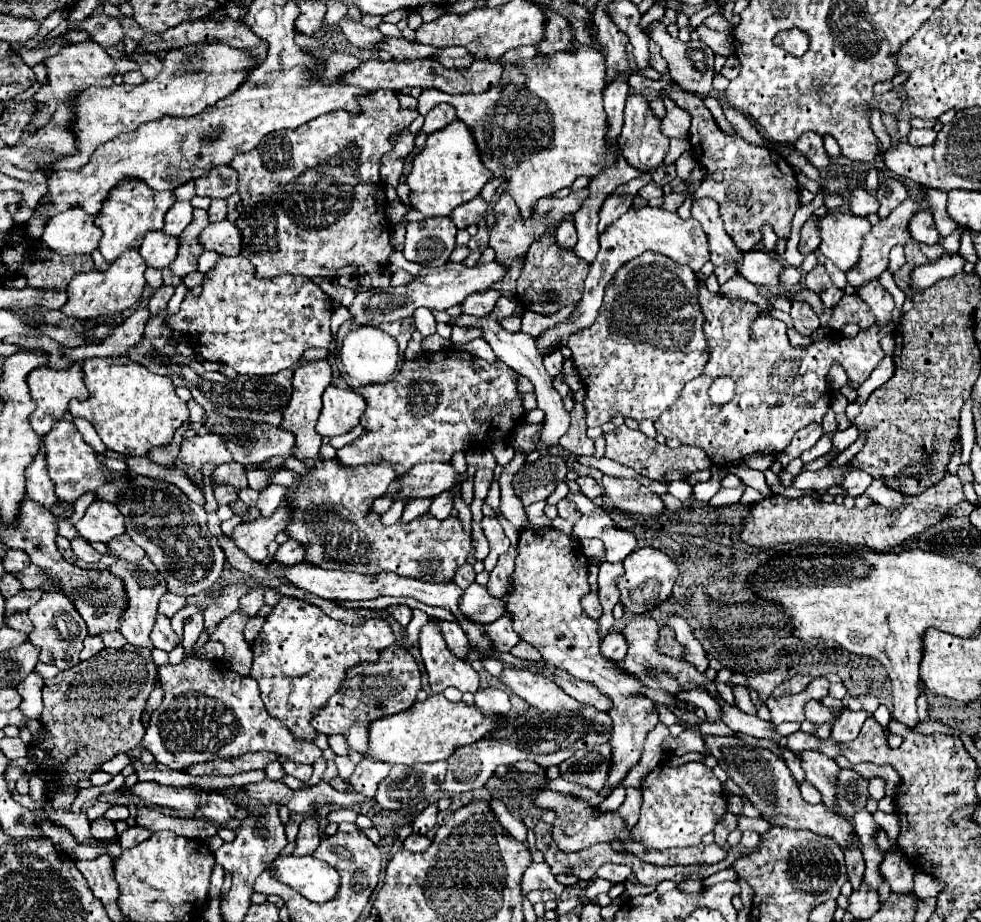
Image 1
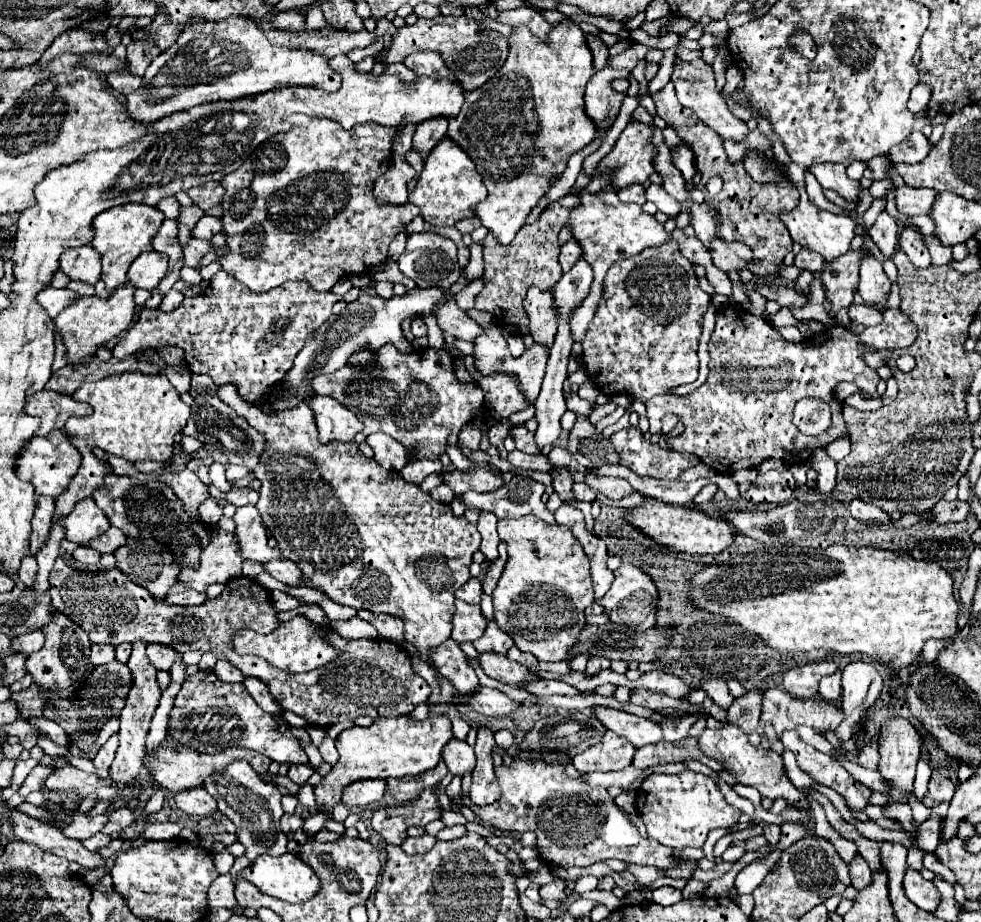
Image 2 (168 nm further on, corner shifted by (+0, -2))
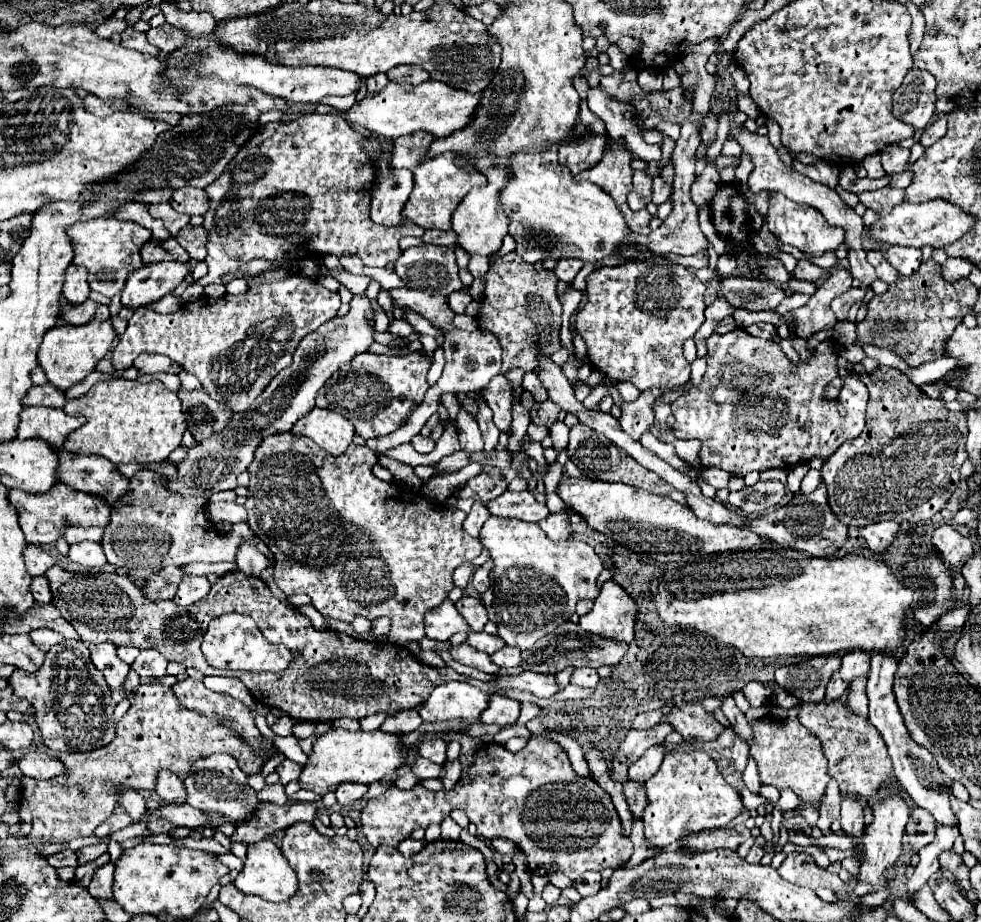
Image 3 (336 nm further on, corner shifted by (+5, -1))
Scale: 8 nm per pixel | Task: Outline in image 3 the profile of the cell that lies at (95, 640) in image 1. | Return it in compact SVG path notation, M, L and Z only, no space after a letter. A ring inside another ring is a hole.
M110 643L90 645L90 653L92 653L92 663L102 671L102 675L106 677L106 683L112 689L122 687L122 683L130 671L130 665L126 665L122 659L118 659L116 645L110 645Z

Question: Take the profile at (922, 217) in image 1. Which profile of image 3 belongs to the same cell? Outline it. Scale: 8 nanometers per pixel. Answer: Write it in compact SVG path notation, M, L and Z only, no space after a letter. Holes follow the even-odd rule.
M892 245L886 251L886 259L900 275L912 275L918 271L918 267L922 263L922 251L914 249L914 247Z

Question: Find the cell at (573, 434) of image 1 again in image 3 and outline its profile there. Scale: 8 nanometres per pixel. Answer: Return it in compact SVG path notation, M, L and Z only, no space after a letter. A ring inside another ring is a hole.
M578 423L570 429L570 443L568 443L568 457L576 463L578 469L582 469L586 473L588 479L598 479L598 481L620 481L626 485L632 485L636 489L646 489L650 493L656 495L670 495L672 489L670 485L666 485L666 481L662 481L656 473L650 473L648 469L644 469L638 461L634 461L630 455L622 453L622 449L618 449L614 443L606 441L602 435L594 433L590 427Z

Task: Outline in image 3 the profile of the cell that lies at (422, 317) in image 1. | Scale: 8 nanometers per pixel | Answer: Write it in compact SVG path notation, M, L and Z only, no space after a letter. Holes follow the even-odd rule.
M392 319L386 331L392 333L392 335L400 335L400 337L406 337L406 335L412 335L414 333L412 325L406 319Z

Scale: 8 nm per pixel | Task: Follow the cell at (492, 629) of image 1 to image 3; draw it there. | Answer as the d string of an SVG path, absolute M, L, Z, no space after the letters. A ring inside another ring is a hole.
M468 633L468 641L474 649L478 651L484 651L488 655L496 653L498 649L502 649L506 643L500 639L500 637L494 637L494 635L488 635L488 633Z

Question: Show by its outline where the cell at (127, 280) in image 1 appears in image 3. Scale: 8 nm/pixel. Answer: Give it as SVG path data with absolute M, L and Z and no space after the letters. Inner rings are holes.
M90 321L90 325L84 327L74 327L74 325L64 325L64 327L54 327L46 333L42 339L40 351L38 351L38 365L46 373L48 383L52 383L60 391L68 391L72 385L80 383L90 375L96 367L96 363L110 351L110 345L114 341L116 333L112 329L112 321Z

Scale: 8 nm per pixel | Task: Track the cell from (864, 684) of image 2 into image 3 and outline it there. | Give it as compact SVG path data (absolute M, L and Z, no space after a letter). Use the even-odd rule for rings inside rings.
M850 651L842 657L840 675L844 681L852 681L858 675L864 675L870 669L870 653L868 651Z

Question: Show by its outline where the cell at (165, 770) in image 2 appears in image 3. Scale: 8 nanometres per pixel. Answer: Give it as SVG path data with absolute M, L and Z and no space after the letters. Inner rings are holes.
M146 683L146 685L138 685L134 691L134 697L130 699L132 705L128 709L128 713L118 721L118 737L102 747L102 749L94 749L94 751L86 751L86 753L58 753L56 759L60 759L64 763L64 773L46 779L46 781L38 781L32 777L22 777L20 779L20 795L22 799L28 801L28 809L32 813L32 841L72 841L76 837L90 837L94 835L94 829L104 823L116 809L118 805L118 789L120 787L130 787L130 789L144 789L144 791L152 791L154 789L154 777L158 775L158 769L170 769L172 773L176 773L180 779L186 777L186 769L190 769L190 765L202 757L202 753L228 753L238 761L238 767L246 773L258 773L262 767L262 757L230 727L226 727L224 723L206 717L206 715L198 715L196 711L190 711L186 707L180 705L180 701L176 699L172 687L166 687L162 683Z

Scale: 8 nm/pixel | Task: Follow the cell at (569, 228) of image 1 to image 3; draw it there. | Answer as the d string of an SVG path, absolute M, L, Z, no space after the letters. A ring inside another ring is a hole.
M560 259L554 269L554 275L564 283L572 283L582 267L584 267L584 263L578 259Z

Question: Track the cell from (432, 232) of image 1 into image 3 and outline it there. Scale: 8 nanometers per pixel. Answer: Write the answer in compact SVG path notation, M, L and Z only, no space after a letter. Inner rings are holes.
M420 245L402 251L394 263L394 273L408 289L428 289L450 295L462 287L454 251L438 245Z

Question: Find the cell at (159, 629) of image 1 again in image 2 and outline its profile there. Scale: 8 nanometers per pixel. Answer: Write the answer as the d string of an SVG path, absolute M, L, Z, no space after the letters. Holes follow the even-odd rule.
M147 644L147 656L151 658L157 670L169 670L177 660L177 652L171 646L161 644Z

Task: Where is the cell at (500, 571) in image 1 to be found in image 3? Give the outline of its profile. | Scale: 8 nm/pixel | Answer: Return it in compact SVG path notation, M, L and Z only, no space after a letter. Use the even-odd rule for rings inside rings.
M486 561L484 565L480 565L476 571L474 571L474 575L472 575L472 585L474 585L474 589L478 591L478 593L484 593L486 589L488 589L488 585L490 585L490 571L492 571L492 561Z

